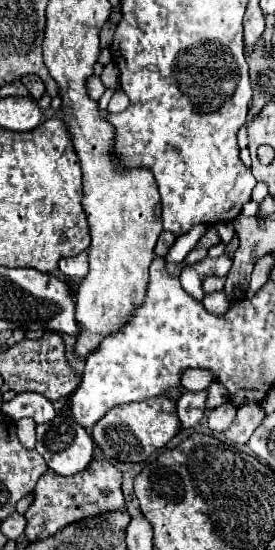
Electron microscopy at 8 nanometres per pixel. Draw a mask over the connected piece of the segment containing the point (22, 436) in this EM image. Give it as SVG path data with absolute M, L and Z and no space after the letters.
M18 419L16 427L18 427L18 439L20 439L20 443L26 449L34 449L34 445L36 445L36 435L34 435L36 423L32 419Z

